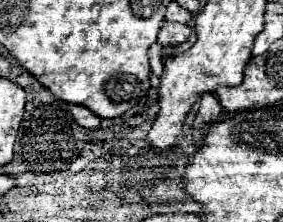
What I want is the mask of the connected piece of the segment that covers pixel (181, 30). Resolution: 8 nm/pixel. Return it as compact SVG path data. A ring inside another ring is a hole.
M164 22L162 30L158 32L158 42L162 46L178 46L182 42L188 40L190 36L190 26L186 24L178 24L178 22Z

